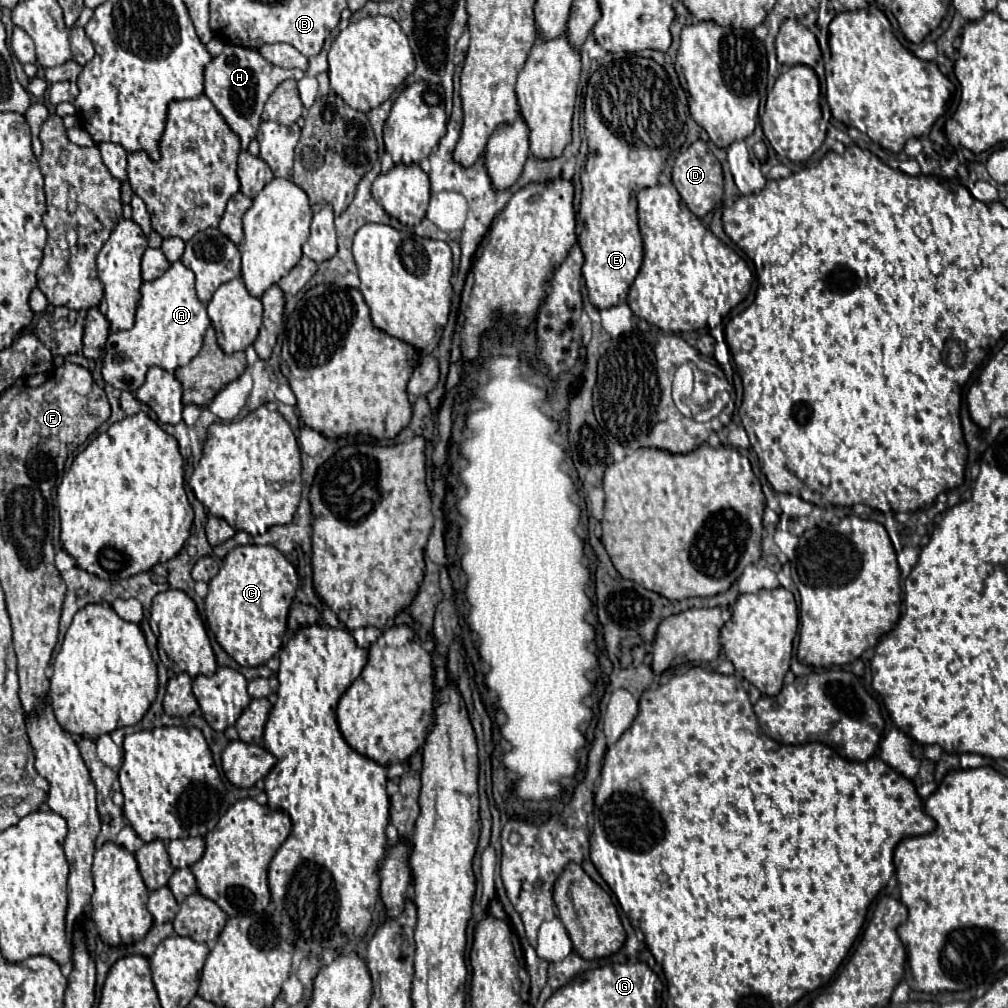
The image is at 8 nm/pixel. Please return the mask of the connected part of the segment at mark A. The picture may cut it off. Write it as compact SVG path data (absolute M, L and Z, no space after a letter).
M176 261L162 277L142 283L142 299L136 311L134 327L108 335L102 367L102 377L108 385L134 393L144 383L148 367L156 365L174 373L178 367L184 367L194 359L202 347L204 333L210 327L206 305L198 301L194 281L194 273Z

